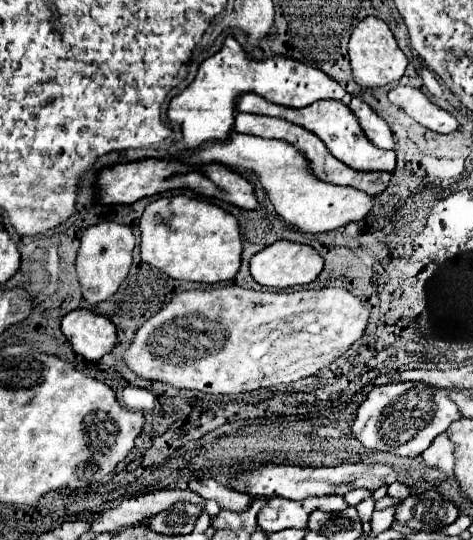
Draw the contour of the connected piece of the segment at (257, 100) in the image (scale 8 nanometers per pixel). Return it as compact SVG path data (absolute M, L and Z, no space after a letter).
M241 93L235 99L235 109L243 111L243 113L287 119L295 125L301 125L301 127L309 129L311 133L315 133L327 145L327 149L339 161L343 161L345 165L349 165L357 171L387 171L387 173L391 173L395 169L395 151L385 151L385 149L379 149L379 147L371 145L371 141L367 141L367 135L359 129L359 121L357 121L355 113L351 113L351 109L347 109L341 101L315 101L315 105L307 105L303 109L291 109L291 107L279 107L275 103L269 103L263 97L253 95L253 93L251 95Z

